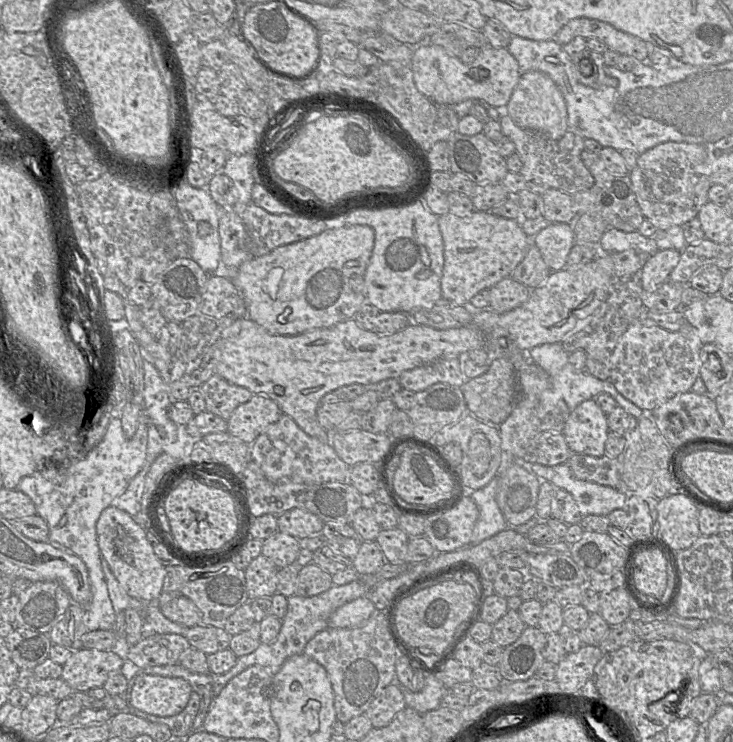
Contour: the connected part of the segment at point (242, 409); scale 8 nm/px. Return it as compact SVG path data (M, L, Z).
M253 394L245 403L239 405L227 420L227 431L246 444L252 444L268 426L281 417L282 412L275 401L263 394Z

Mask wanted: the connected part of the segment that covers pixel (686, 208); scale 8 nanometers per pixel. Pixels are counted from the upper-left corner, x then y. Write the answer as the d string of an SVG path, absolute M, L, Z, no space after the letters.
M683 142L661 143L639 155L636 166L629 172L637 202L648 221L658 230L682 226L697 217L700 209L708 200L711 187L709 164L706 150L698 144Z

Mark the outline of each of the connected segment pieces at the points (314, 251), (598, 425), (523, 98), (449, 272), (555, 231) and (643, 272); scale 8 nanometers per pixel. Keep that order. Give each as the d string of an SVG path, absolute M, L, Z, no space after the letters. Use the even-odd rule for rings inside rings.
M367 225L344 226L340 228L327 228L319 235L307 239L282 245L272 250L270 253L253 257L242 263L234 275L234 285L239 290L246 307L246 316L258 325L263 327L267 332L273 335L293 336L307 331L320 328L328 328L342 321L352 319L356 313L367 301L367 290L365 285L365 272L372 256L375 242L375 232Z
M590 399L571 411L562 434L572 454L601 457L609 432L607 414L596 399Z
M539 71L523 73L506 106L510 117L525 129L552 139L560 139L568 131L565 99L555 82L545 73Z
M474 211L463 216L447 213L438 217L444 243L444 267L441 278L442 299L459 306L470 304L471 299L481 290L490 289L502 279L511 277L515 268L524 259L531 242L531 239L523 231L520 221L499 217L489 211Z
M552 223L533 237L533 243L551 271L562 270L575 244L573 224Z
M674 249L659 250L649 256L640 270L640 281L646 293L656 291L669 280L680 260L681 252Z

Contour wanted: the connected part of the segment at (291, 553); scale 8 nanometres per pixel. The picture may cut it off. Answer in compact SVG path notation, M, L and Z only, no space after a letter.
M277 531L262 541L262 555L272 561L278 568L294 564L300 551L297 538Z

